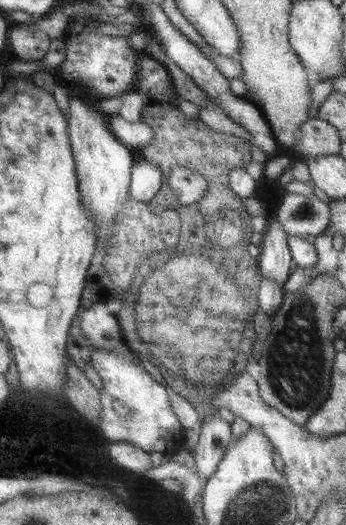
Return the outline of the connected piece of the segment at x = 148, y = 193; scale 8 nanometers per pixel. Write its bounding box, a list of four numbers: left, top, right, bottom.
[129,160,165,203]

